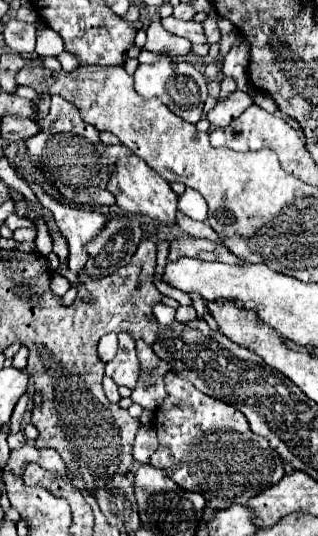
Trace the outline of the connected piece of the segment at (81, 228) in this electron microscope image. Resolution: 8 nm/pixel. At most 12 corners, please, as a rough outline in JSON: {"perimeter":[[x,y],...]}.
{"perimeter":[[29,187],[53,213],[69,243],[69,269],[81,271],[85,245],[107,221],[99,211],[79,211]]}

